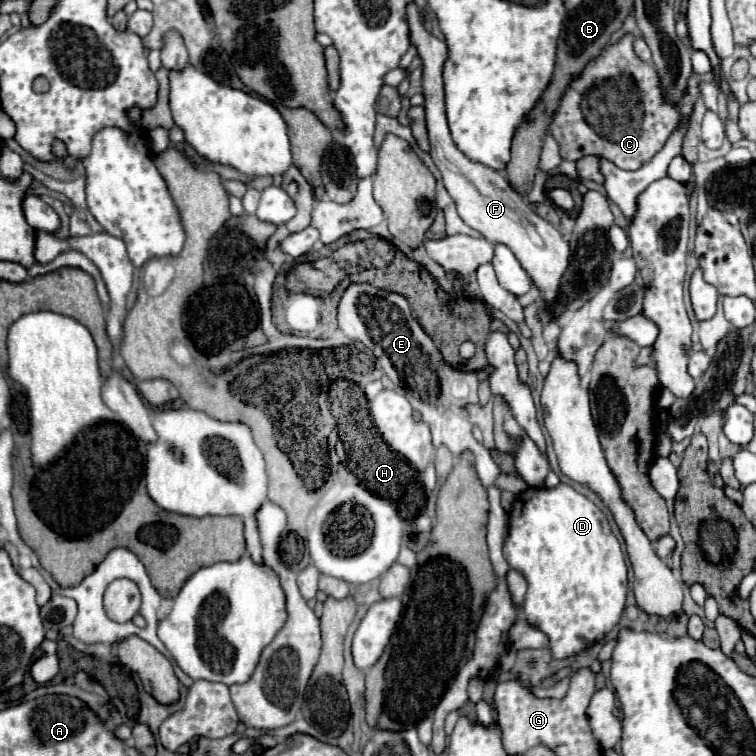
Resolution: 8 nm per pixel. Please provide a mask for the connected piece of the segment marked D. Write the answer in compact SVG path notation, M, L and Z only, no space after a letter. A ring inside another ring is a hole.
M571 486L525 490L517 496L503 556L525 576L529 588L523 614L533 628L547 634L555 660L585 652L619 624L627 596L627 566L619 540L605 514Z

